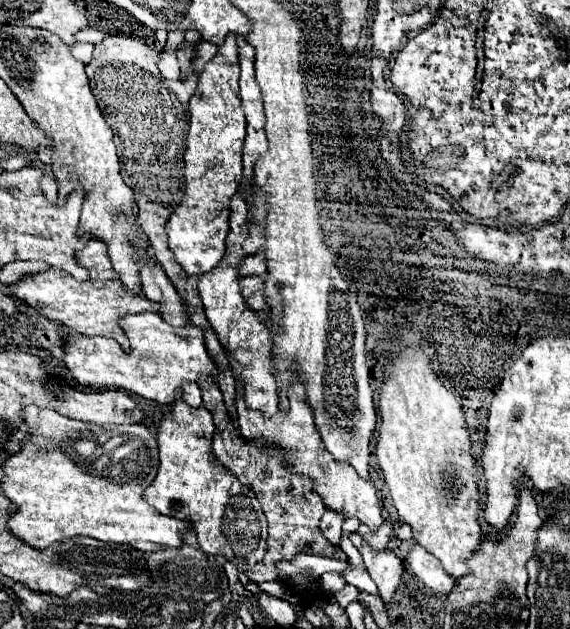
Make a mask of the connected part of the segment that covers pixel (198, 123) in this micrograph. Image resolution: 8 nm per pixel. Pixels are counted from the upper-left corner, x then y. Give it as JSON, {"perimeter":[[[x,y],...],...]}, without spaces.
{"perimeter":[[[233,33],[219,47],[217,55],[203,67],[199,75],[199,83],[195,93],[189,99],[189,135],[185,149],[185,195],[177,205],[167,223],[169,247],[175,253],[177,263],[187,271],[187,275],[201,275],[219,265],[225,255],[225,237],[229,235],[229,201],[237,193],[239,183],[243,179],[243,161],[241,147],[245,145],[245,113],[241,109],[239,97],[239,59],[237,59],[237,43]]]}

